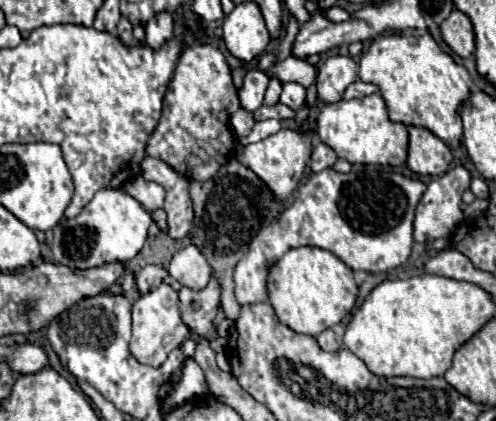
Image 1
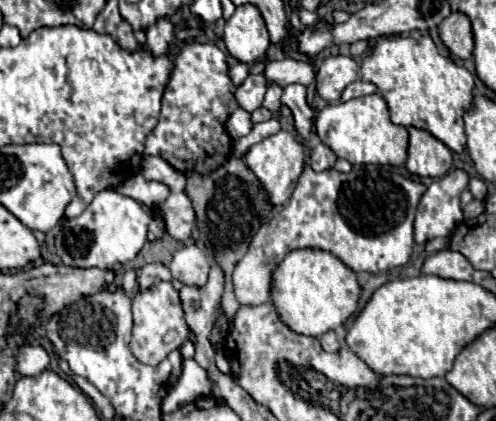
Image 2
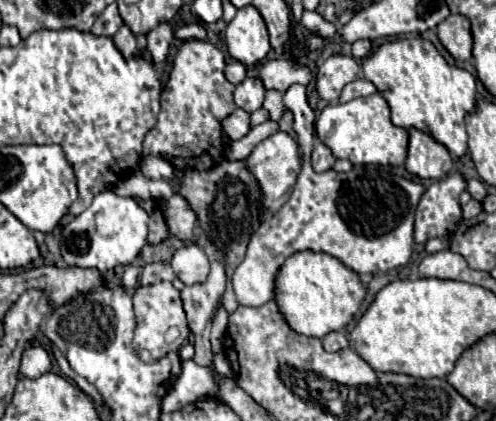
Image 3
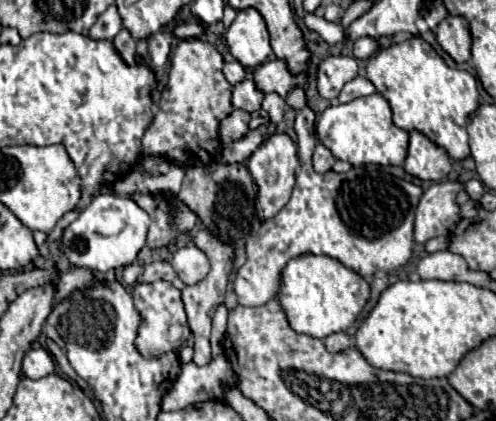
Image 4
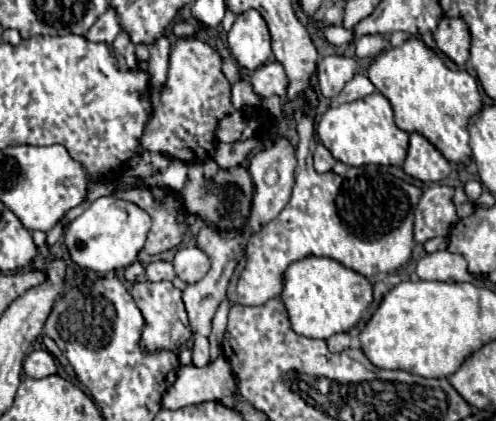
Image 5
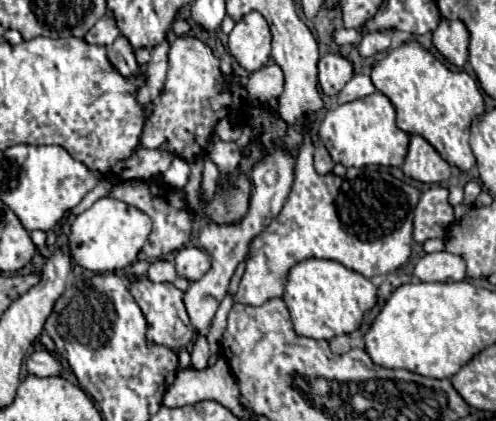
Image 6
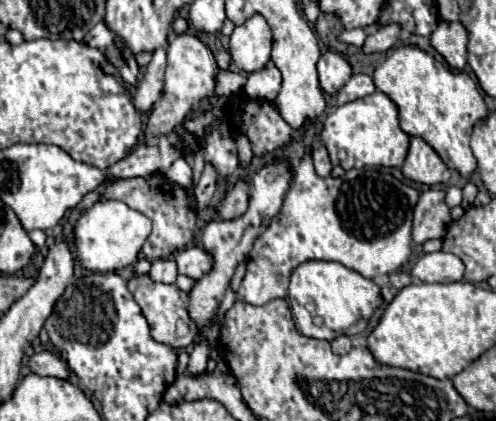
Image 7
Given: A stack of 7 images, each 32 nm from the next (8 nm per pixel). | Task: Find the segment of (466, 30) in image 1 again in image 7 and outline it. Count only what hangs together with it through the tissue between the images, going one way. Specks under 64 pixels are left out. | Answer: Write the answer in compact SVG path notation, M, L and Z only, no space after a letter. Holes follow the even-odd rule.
M440 22L430 38L434 50L444 56L450 68L462 70L466 66L468 32L460 22Z

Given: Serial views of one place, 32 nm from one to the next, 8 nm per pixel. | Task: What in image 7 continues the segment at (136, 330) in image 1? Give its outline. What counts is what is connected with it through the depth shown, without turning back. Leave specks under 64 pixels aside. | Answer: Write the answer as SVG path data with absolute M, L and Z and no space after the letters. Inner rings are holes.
M148 274L132 276L128 280L128 290L132 292L134 300L142 308L142 314L148 320L148 326L150 326L150 336L156 342L162 342L170 348L188 348L190 344L194 344L200 330L192 322L188 313L188 292L182 292L176 284L154 282ZM178 302L180 302L180 308L178 308Z

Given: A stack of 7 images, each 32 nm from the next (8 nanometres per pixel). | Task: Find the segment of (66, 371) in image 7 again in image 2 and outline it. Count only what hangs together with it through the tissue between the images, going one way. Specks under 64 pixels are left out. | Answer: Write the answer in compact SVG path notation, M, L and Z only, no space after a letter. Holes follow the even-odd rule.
M22 346L18 354L18 372L22 376L40 376L44 370L48 370L50 358L42 346Z

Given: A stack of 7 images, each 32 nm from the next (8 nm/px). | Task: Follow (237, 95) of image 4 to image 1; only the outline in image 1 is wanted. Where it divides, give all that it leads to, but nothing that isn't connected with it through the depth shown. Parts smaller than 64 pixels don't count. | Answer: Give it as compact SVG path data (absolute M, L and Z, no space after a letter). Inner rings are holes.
M252 60L248 64L248 74L244 78L244 84L242 88L238 90L238 100L240 100L240 106L248 112L254 112L256 108L262 106L262 100L264 100L264 92L266 92L266 74L264 72L258 72L256 70L256 60Z

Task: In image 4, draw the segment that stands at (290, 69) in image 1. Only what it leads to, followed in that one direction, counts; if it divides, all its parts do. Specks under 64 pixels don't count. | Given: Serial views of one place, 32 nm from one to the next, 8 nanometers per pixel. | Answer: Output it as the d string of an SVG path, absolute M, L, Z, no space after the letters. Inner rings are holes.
M268 60L268 62L264 62L264 64L260 64L256 70L254 70L254 84L256 84L256 88L262 92L262 94L270 94L270 92L276 92L276 94L280 94L282 98L288 94L288 90L290 90L290 86L294 84L294 82L306 82L306 78L304 76L298 76L298 78L294 78L290 72L288 72L288 68L286 68L286 64L282 62L282 60Z

